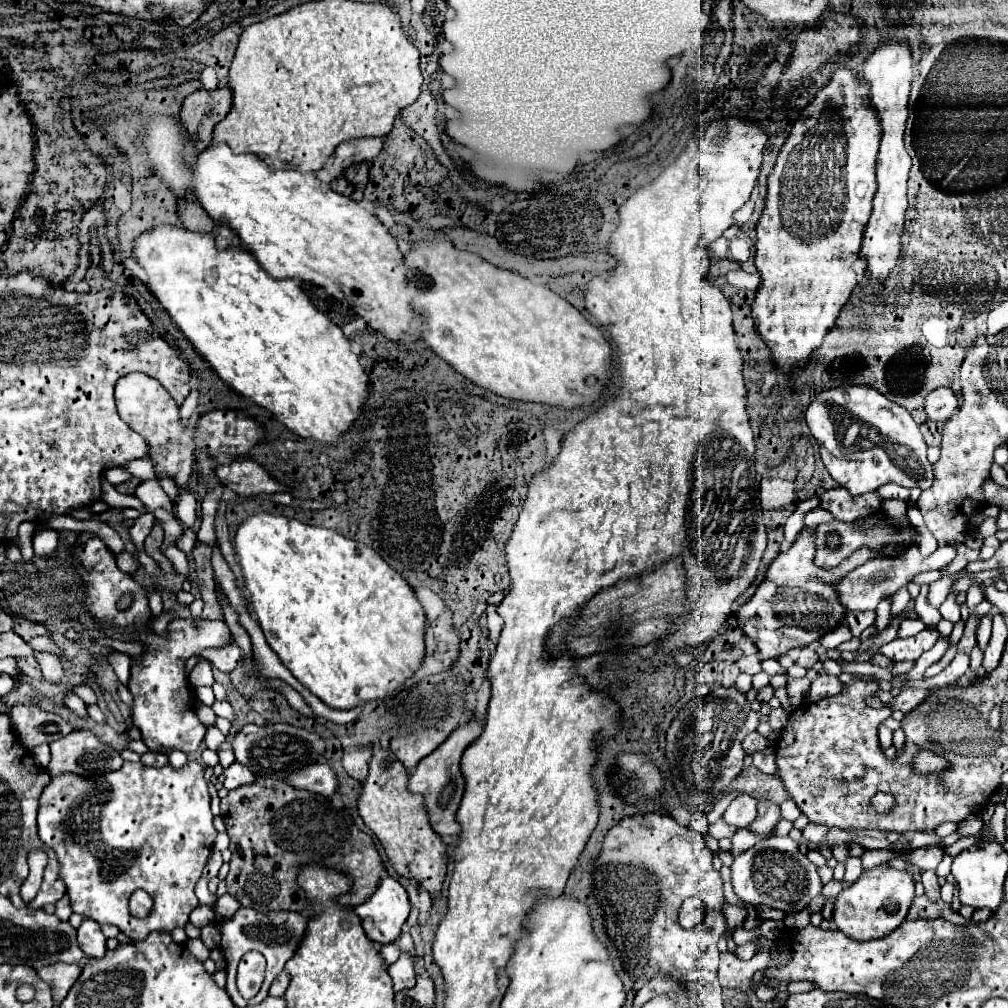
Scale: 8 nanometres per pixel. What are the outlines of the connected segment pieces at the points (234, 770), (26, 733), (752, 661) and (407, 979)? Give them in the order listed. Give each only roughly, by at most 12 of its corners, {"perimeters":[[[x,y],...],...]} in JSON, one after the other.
{"perimeters":[[[241,763],[225,771],[225,789],[253,783],[253,773]],[[13,705],[23,747],[61,739],[71,725],[37,705]],[[757,655],[741,657],[737,667],[743,673],[761,673],[761,659]],[[401,953],[389,965],[395,991],[415,987],[413,959]]]}

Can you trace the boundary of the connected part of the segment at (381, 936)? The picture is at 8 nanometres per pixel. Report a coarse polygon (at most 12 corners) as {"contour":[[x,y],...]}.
{"contour":[[385,877],[355,907],[367,937],[399,939],[411,905],[407,891]]}

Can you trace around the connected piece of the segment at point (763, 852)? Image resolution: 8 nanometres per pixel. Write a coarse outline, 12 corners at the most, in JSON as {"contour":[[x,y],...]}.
{"contour":[[791,837],[759,841],[733,861],[741,901],[783,913],[823,889]]}

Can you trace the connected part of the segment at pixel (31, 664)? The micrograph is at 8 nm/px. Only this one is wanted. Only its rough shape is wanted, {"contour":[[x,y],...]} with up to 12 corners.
{"contour":[[19,657],[17,667],[29,679],[41,679],[35,657]]}

